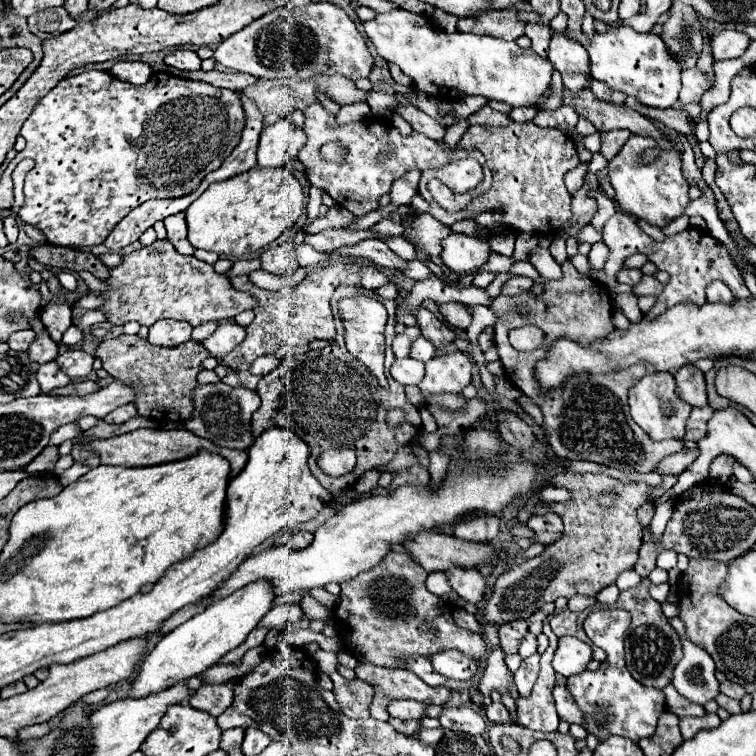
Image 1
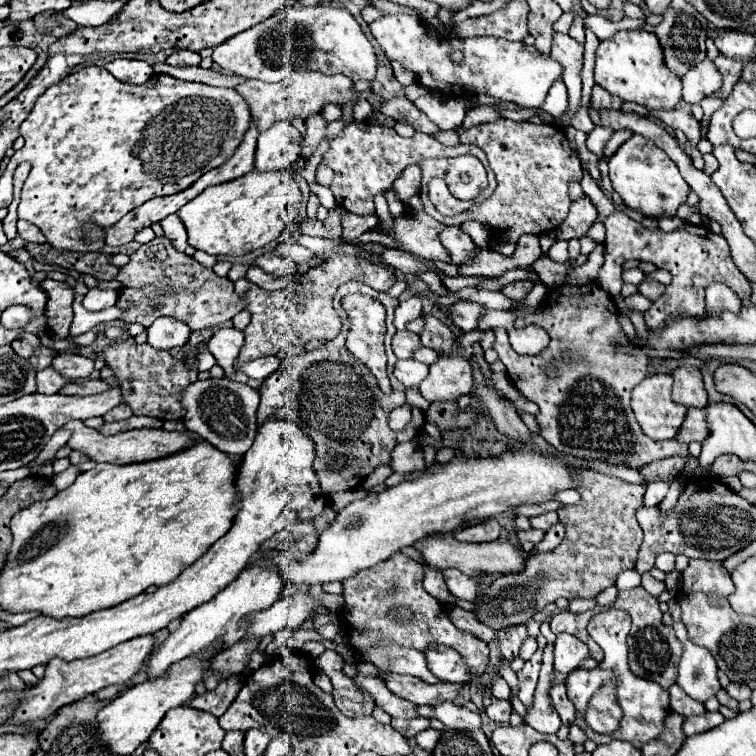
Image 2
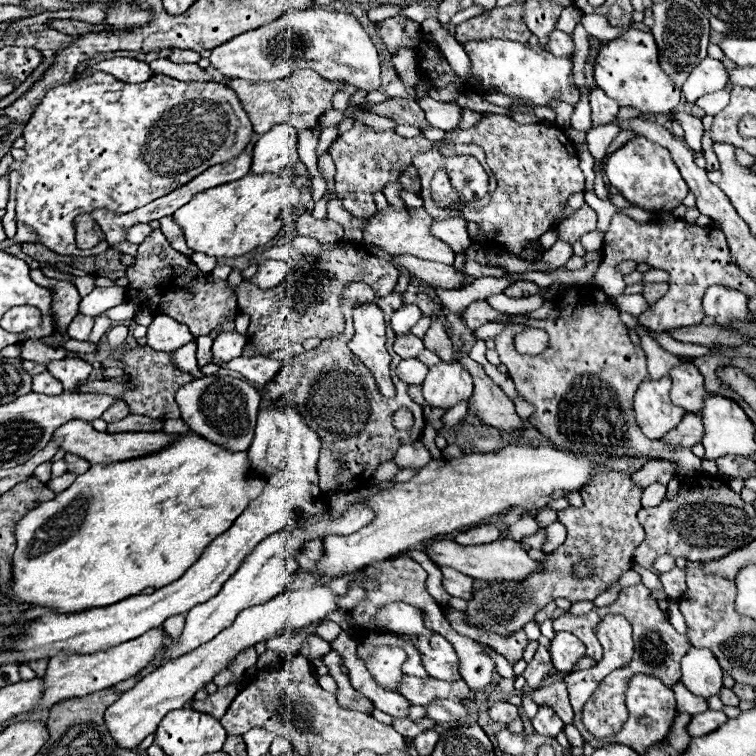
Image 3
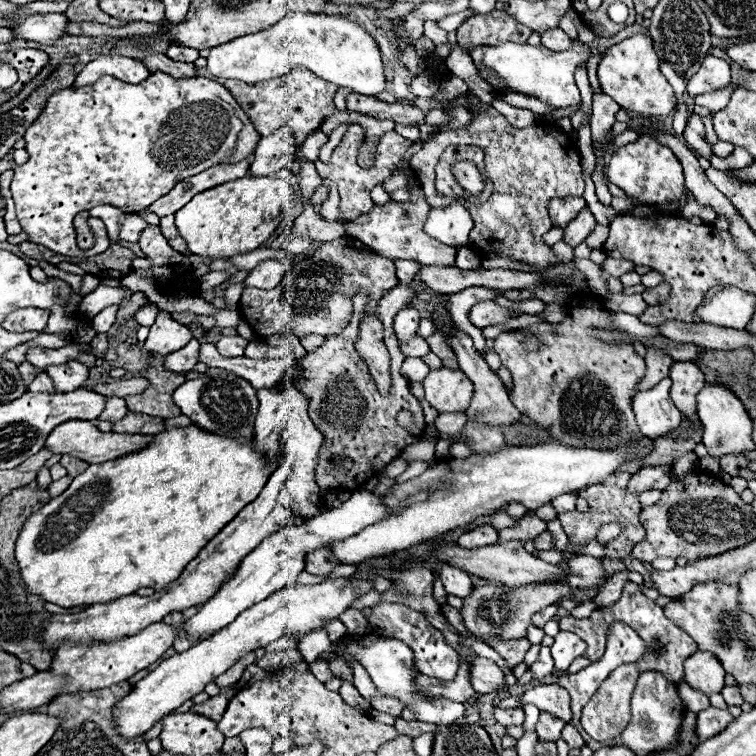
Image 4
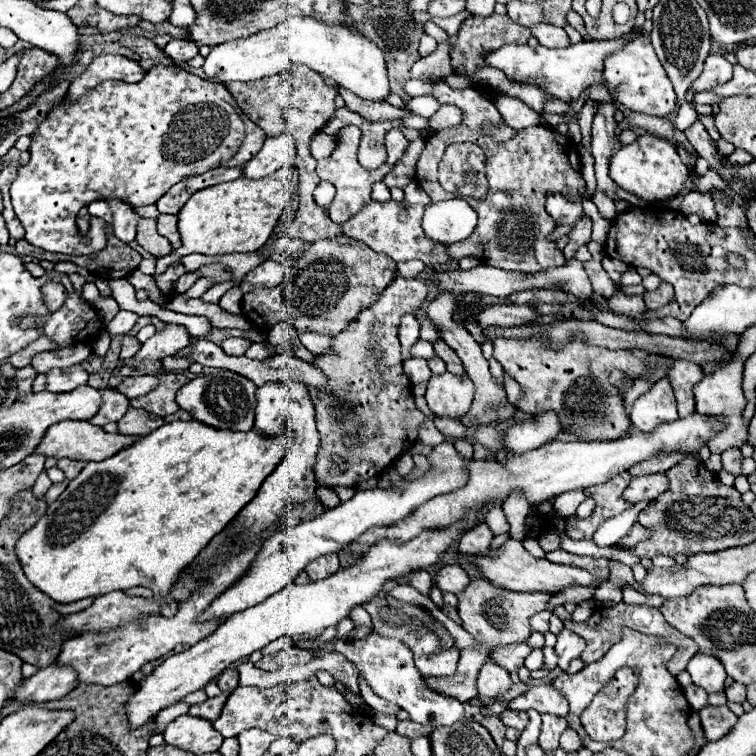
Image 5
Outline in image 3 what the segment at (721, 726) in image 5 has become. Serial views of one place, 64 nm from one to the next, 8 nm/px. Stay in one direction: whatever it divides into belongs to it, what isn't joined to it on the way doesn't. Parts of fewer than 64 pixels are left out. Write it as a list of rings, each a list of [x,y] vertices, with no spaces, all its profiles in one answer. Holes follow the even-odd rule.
[[[706,710],[702,714],[692,716],[686,730],[690,736],[704,736],[704,734],[720,728],[722,724],[726,724],[726,720],[728,720],[728,716],[722,710]]]

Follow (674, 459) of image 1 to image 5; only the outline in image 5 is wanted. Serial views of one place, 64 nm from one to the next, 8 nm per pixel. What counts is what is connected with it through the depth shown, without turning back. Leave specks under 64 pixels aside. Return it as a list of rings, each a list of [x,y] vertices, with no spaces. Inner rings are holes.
[[[656,472],[656,474],[644,474],[632,478],[628,488],[624,490],[624,498],[630,502],[640,502],[640,500],[654,500],[658,498],[664,490],[668,488],[668,478],[666,472]]]

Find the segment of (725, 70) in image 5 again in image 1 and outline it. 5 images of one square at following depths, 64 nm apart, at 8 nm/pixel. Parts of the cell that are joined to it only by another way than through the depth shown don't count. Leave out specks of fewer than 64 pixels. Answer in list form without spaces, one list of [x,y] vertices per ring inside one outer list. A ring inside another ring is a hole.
[[[688,68],[682,72],[682,90],[678,100],[682,104],[692,104],[692,102],[700,102],[702,94],[710,90],[710,82],[708,78],[696,70],[696,68]]]

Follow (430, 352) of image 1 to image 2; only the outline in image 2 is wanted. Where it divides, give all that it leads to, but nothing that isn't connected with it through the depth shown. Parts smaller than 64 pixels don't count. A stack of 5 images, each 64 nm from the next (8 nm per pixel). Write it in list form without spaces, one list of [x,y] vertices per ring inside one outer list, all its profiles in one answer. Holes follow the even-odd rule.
[[[420,346],[416,352],[414,352],[414,356],[412,356],[414,360],[420,360],[420,362],[424,362],[424,364],[432,364],[432,362],[436,362],[438,360],[438,352],[436,350],[432,350],[432,348],[426,348],[426,346]]]

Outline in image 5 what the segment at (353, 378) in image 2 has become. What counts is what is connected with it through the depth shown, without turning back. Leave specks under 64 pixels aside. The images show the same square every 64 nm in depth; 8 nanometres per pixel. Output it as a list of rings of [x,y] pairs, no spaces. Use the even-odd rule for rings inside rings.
[[[396,274],[374,306],[362,310],[344,332],[332,336],[332,352],[316,356],[314,366],[330,382],[322,390],[308,386],[322,436],[314,466],[318,486],[356,488],[360,482],[374,478],[418,440],[418,428],[426,416],[416,408],[412,384],[402,372],[404,358],[398,342],[398,324],[404,314],[418,310],[426,288],[428,284],[422,278],[404,280]],[[368,346],[374,350],[368,350]],[[378,356],[382,356],[380,364],[376,364]],[[346,432],[356,432],[362,444],[346,448],[342,442]]]

